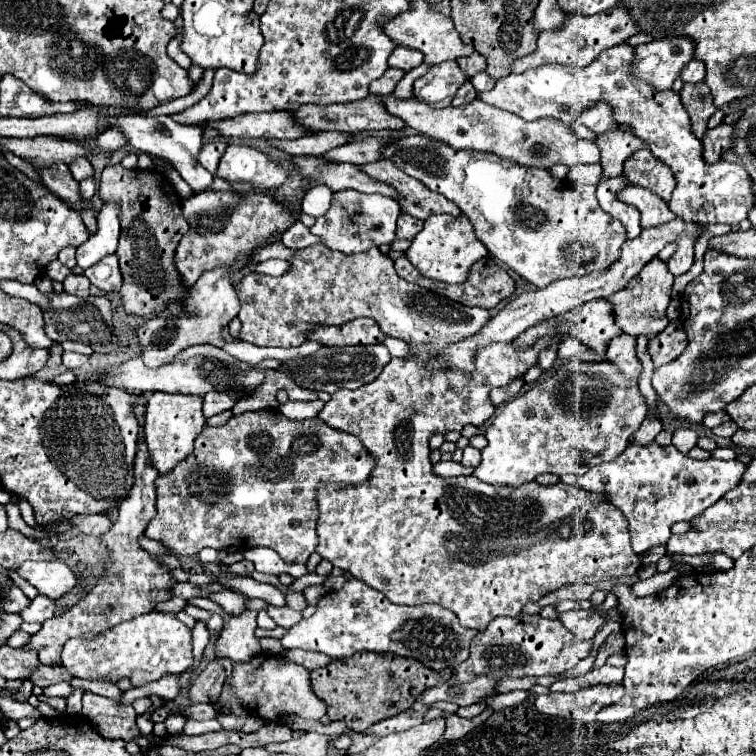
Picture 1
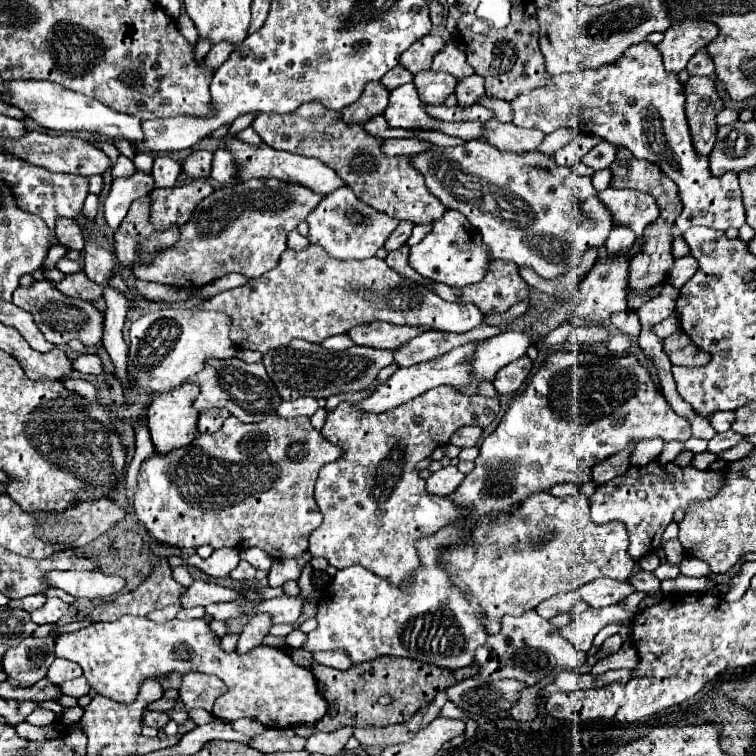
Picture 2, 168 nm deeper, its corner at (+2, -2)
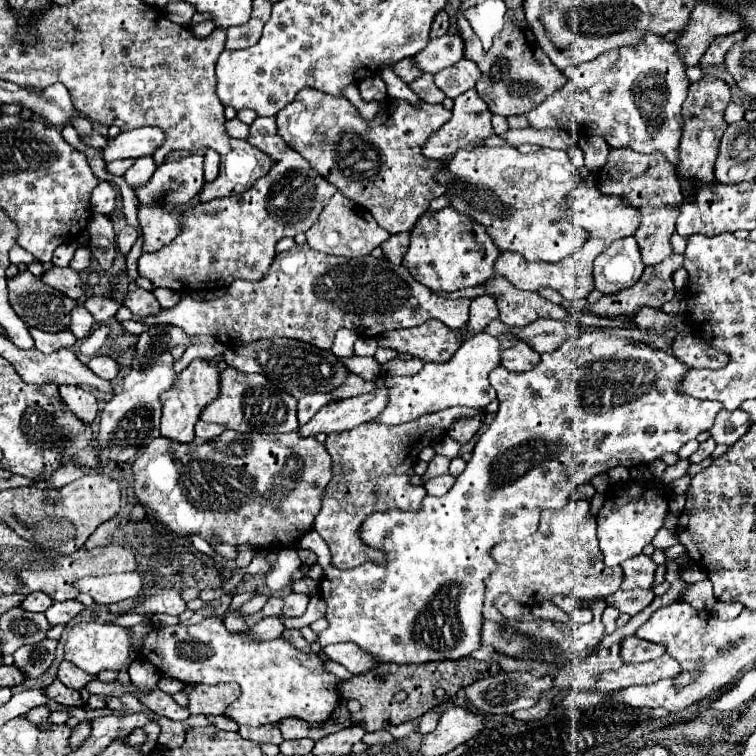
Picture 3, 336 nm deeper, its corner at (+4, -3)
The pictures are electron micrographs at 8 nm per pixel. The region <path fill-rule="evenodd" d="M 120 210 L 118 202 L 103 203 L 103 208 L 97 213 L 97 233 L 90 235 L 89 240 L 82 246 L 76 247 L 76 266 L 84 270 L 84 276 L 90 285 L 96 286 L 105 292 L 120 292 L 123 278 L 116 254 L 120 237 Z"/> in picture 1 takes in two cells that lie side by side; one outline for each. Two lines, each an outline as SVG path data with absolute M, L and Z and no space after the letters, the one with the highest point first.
M118 202L103 203L103 208L97 213L97 233L90 235L89 240L82 246L76 247L76 266L86 270L86 268L99 263L104 256L116 253L120 237L120 210Z
M116 253L104 256L99 263L86 268L83 274L89 280L90 285L105 292L120 292L121 285L123 285Z

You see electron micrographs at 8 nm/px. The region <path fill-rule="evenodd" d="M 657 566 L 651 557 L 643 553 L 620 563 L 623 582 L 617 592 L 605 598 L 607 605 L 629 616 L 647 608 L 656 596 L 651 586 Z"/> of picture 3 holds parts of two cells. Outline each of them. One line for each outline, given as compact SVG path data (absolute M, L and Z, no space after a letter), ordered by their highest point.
M643 553L623 561L620 563L623 572L623 582L621 582L620 588L622 590L652 588L657 566L651 557L643 555Z
M621 588L605 598L607 605L619 609L621 614L629 616L637 615L640 611L647 608L655 598L654 589L636 588L622 590Z

